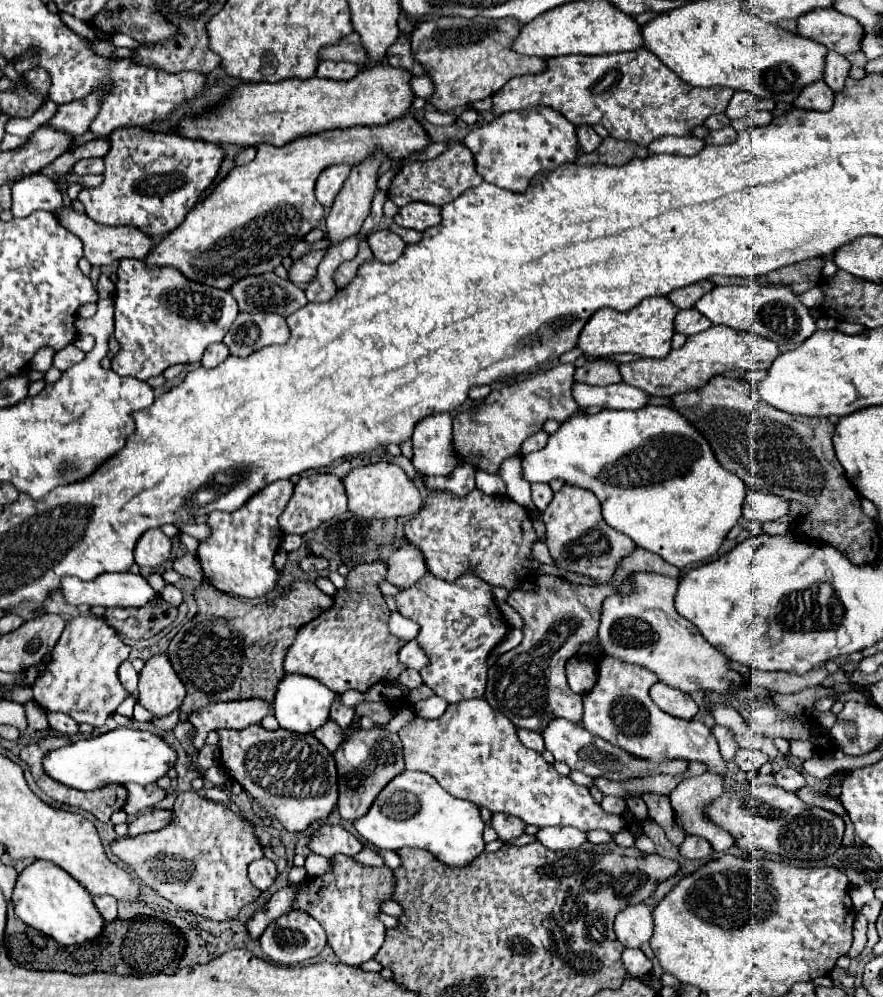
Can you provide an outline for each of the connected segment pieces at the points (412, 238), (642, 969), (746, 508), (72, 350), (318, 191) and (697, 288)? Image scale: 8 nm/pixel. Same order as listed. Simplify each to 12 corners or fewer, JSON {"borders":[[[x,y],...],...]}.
{"borders":[[[391,224],[389,230],[401,236],[405,244],[419,242],[423,234],[417,230],[407,230],[397,224]],[[623,950],[631,976],[651,972],[651,960],[641,950]],[[749,488],[745,520],[771,522],[787,516],[785,498]],[[67,346],[55,354],[53,366],[65,372],[83,360],[83,352]],[[347,164],[321,172],[315,196],[331,208],[335,196],[351,174]],[[709,280],[677,288],[667,298],[681,310],[713,288]]]}

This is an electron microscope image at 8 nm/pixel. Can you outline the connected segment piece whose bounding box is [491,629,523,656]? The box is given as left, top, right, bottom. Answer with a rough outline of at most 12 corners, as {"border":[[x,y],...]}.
{"border":[[510,629],[506,639],[491,650],[491,656],[499,656],[515,648],[523,639],[520,629]]}

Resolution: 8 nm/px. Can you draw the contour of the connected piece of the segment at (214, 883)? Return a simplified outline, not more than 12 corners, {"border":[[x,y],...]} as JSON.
{"border":[[197,792],[165,830],[111,852],[175,906],[217,922],[261,896],[251,824]]}

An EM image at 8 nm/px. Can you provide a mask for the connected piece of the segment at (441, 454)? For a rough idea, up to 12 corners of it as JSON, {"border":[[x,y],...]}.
{"border":[[451,414],[415,426],[413,466],[447,476],[459,464]]}

